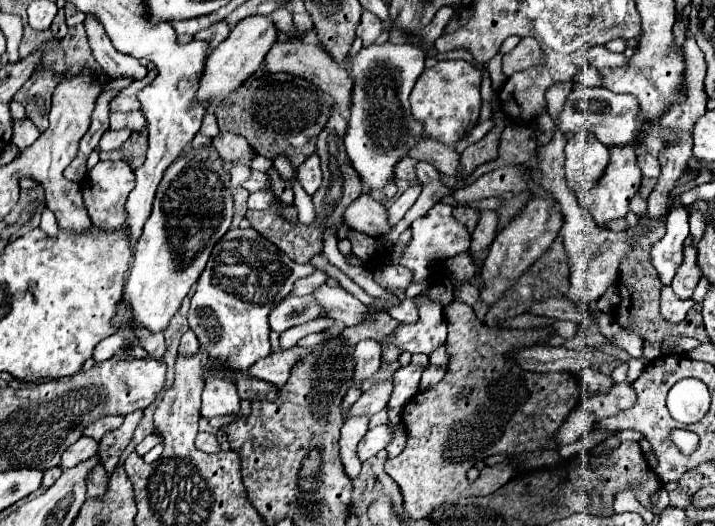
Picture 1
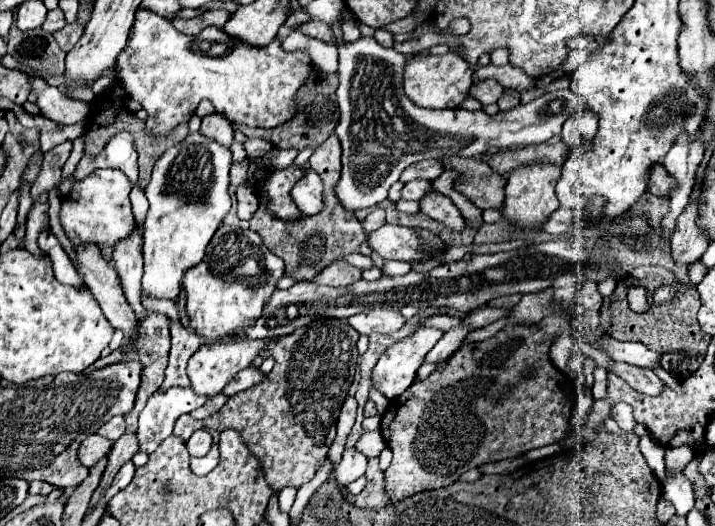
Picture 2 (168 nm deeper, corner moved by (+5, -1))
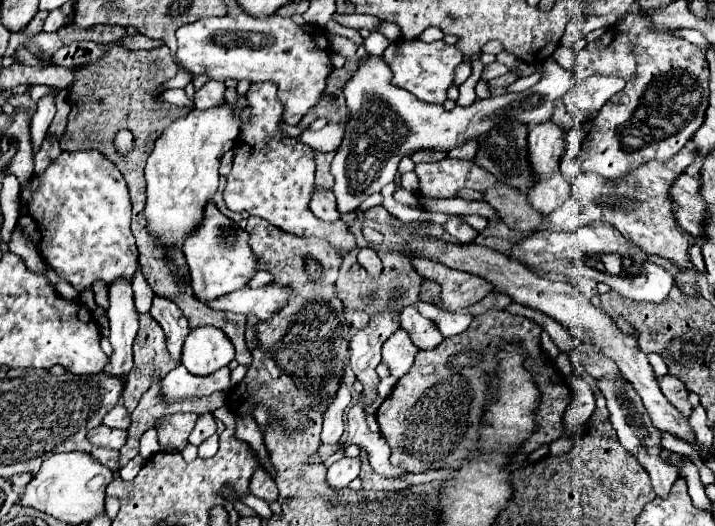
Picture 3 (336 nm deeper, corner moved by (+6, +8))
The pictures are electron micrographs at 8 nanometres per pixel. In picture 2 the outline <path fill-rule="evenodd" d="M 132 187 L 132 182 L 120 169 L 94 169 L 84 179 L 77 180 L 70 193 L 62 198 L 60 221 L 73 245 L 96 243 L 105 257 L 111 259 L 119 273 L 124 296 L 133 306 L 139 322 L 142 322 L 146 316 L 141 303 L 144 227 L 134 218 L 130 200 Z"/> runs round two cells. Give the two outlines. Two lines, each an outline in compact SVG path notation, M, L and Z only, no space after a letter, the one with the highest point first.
M98 168L74 183L70 193L62 198L60 221L73 245L96 243L107 259L111 259L114 245L130 234L136 220L131 206L132 182L120 169Z
M135 223L130 234L115 243L111 261L119 273L120 283L124 288L124 296L133 306L139 322L146 316L145 307L141 303L141 280L143 276L143 243L144 227Z

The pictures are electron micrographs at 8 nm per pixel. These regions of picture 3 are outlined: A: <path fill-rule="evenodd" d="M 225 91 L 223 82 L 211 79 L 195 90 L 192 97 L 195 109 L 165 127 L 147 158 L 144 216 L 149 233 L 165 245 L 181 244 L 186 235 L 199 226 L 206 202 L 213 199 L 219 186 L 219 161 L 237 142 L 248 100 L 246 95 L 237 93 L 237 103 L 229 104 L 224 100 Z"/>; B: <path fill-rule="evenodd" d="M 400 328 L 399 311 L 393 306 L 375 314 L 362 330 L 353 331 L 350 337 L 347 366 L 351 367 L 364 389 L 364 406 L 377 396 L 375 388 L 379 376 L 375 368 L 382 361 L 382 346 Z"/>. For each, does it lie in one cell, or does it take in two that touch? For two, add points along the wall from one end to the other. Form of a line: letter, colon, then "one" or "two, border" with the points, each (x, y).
A: two, border (224, 100), (205, 109), (195, 108)
B: one

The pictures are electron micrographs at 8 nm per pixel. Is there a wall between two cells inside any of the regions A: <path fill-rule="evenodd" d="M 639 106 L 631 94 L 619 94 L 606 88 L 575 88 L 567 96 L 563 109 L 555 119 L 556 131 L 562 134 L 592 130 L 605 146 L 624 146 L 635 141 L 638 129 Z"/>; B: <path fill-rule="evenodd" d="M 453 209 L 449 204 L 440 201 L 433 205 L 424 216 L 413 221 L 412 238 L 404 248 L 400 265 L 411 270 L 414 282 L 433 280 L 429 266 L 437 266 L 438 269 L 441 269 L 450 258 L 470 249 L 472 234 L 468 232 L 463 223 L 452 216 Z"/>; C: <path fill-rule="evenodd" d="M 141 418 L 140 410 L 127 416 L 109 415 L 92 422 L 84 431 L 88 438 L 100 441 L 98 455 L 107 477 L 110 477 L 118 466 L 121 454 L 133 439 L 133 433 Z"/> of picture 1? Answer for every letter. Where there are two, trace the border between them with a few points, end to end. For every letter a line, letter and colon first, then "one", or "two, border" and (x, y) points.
A: one
B: one
C: two, border (124, 416), (119, 427), (106, 433), (99, 440)

